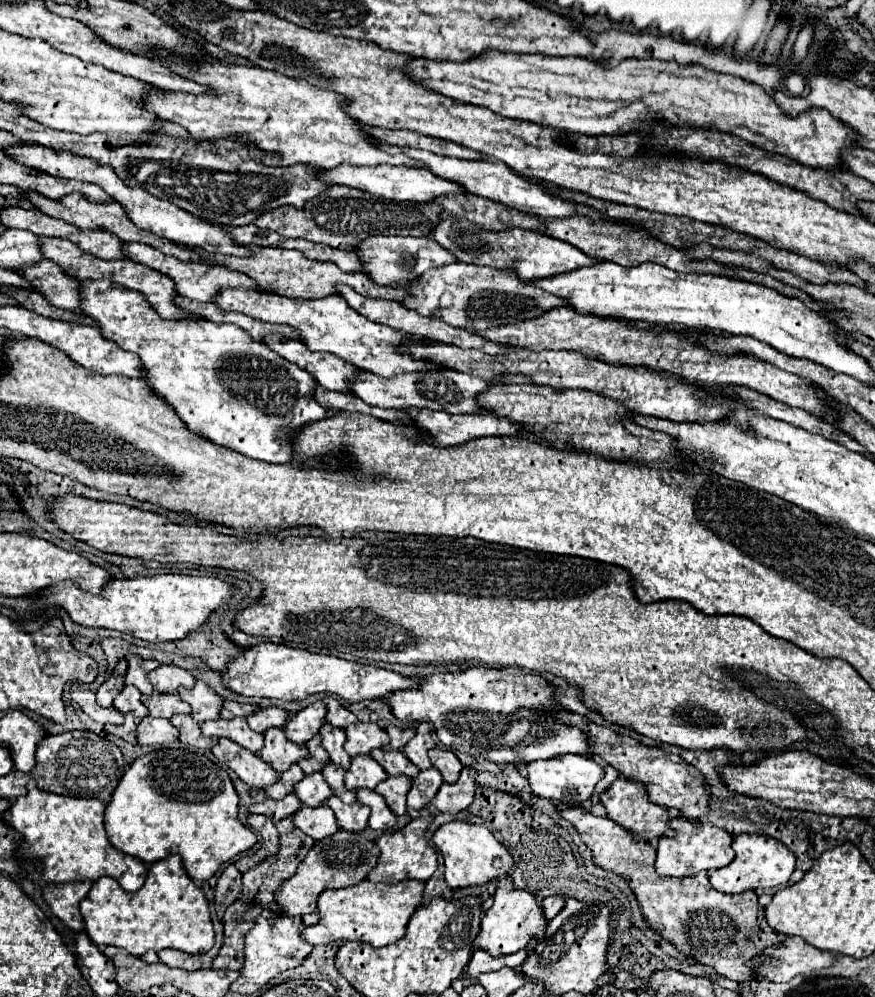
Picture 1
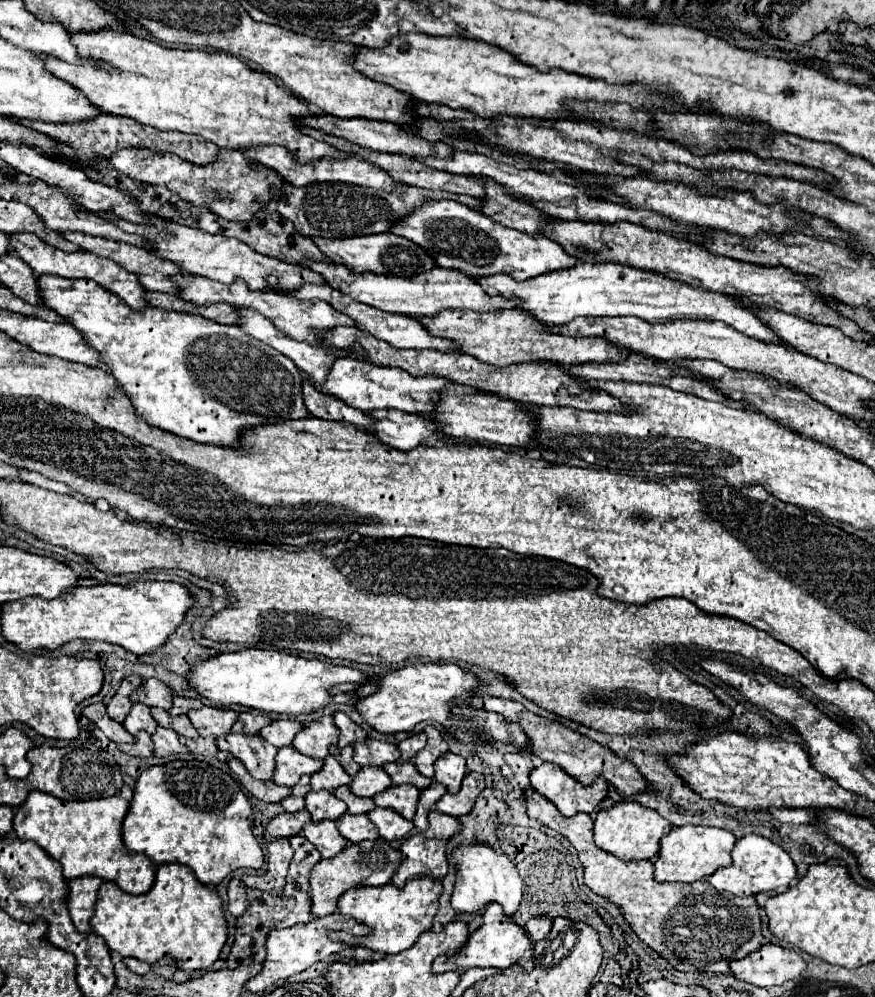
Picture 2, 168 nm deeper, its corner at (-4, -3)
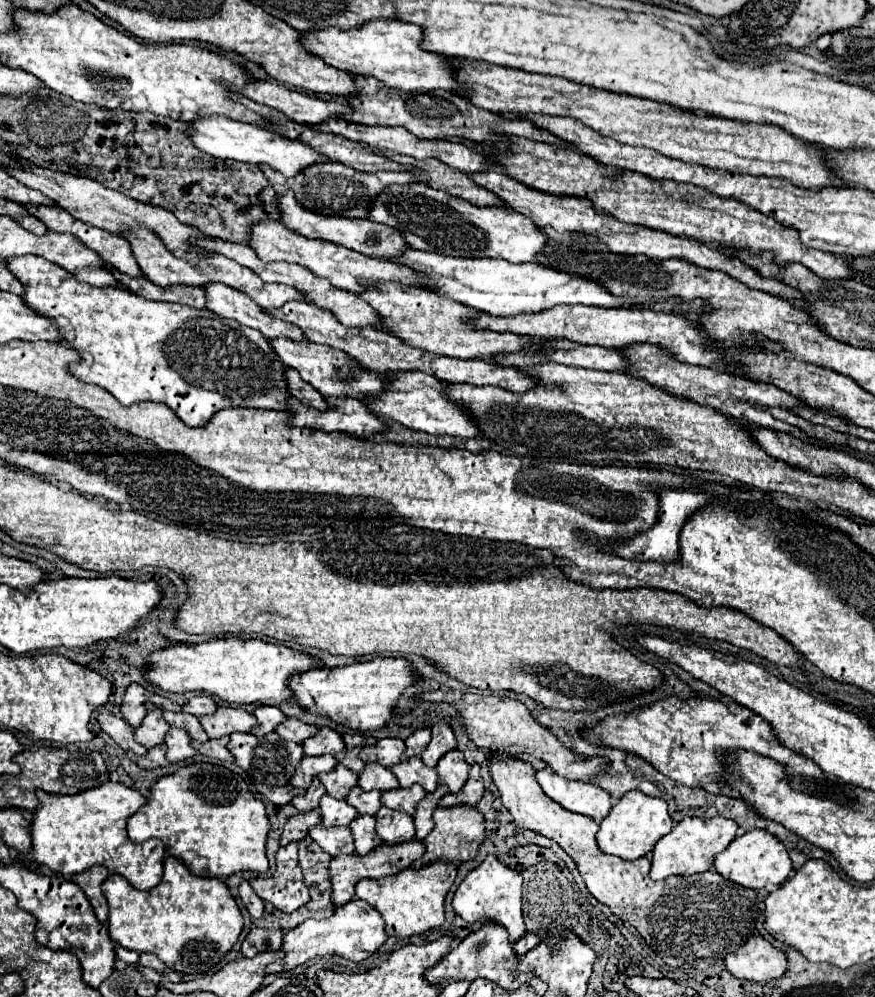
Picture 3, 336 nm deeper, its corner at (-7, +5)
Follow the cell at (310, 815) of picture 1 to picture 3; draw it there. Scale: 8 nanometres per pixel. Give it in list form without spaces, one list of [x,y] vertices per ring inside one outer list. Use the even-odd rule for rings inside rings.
[[[317,825],[317,827],[309,829],[309,837],[323,851],[327,851],[331,857],[349,855],[349,853],[355,851],[349,827],[323,827],[323,825]]]

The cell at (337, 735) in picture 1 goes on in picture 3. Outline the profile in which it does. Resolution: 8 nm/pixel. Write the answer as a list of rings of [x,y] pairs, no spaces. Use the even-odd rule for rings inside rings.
[[[343,751],[343,753],[335,755],[335,757],[337,757],[339,763],[343,763],[345,767],[349,767],[349,769],[355,771],[355,773],[361,773],[363,767],[365,767],[365,763],[359,759],[359,755],[357,755],[355,751]]]

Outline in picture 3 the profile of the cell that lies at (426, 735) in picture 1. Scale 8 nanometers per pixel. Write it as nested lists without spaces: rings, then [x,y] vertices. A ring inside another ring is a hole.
[[[439,721],[431,727],[431,743],[429,747],[421,753],[421,759],[427,767],[435,767],[437,761],[451,749],[457,747],[455,735],[451,731],[451,727],[445,721]]]

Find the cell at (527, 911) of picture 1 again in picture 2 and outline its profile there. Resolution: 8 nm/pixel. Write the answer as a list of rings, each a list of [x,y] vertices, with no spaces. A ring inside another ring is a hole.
[[[490,905],[484,909],[482,913],[482,925],[470,935],[470,939],[466,941],[466,945],[456,951],[456,953],[444,953],[434,961],[434,973],[446,973],[446,971],[468,971],[474,967],[496,967],[500,971],[512,967],[512,965],[520,965],[524,971],[532,971],[534,963],[532,963],[532,947],[534,943],[526,937],[524,929],[518,927],[514,921],[508,921],[506,915],[502,915],[502,907],[498,905]]]

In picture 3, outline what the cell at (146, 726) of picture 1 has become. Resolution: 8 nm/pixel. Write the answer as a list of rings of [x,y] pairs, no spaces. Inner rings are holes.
[[[171,727],[171,731],[165,735],[165,745],[167,745],[167,761],[183,761],[195,755],[189,733],[181,727],[175,727],[175,729]]]

